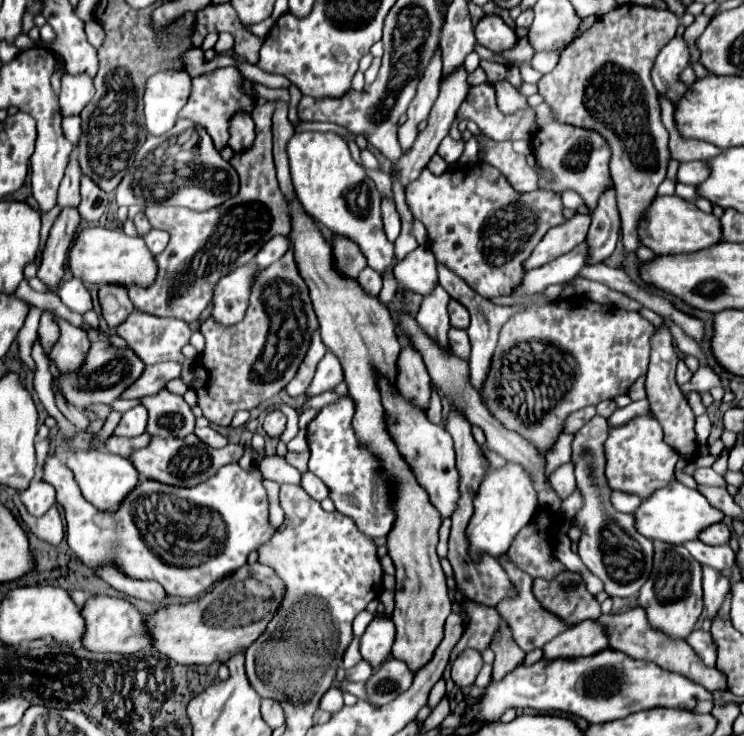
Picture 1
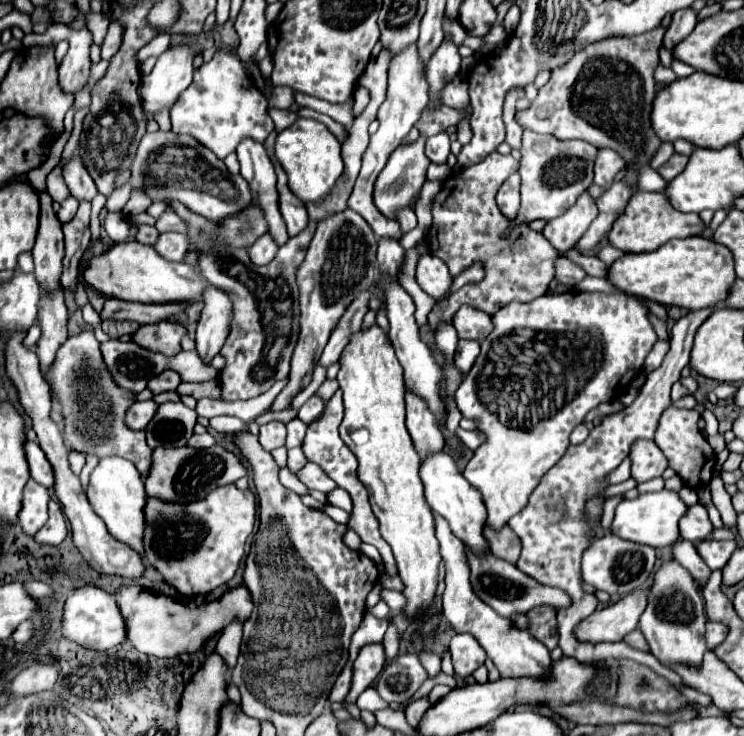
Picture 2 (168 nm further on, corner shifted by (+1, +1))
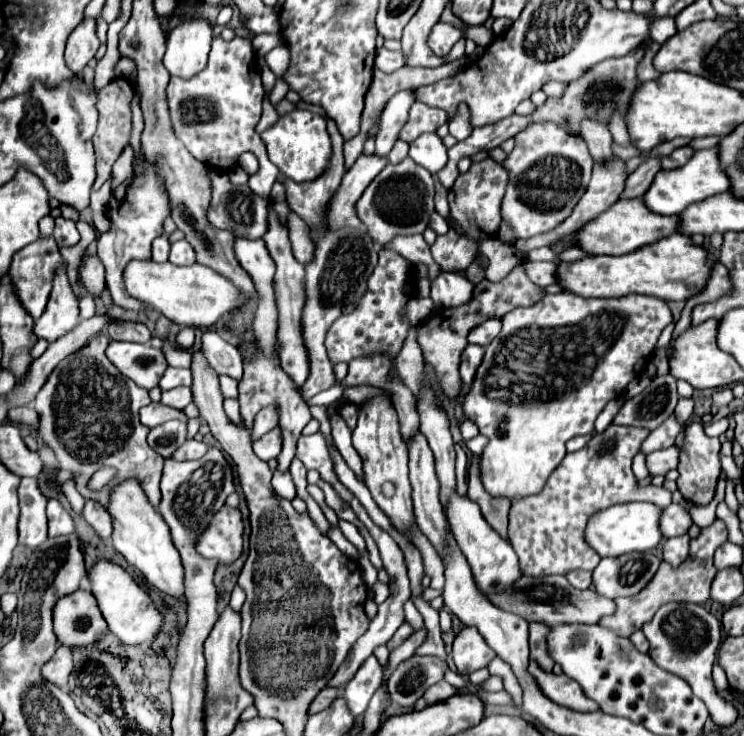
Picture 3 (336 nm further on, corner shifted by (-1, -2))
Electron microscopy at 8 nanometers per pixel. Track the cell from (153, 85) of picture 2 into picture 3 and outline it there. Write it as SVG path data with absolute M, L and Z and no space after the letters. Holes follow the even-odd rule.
M193 16L175 26L167 36L167 52L163 58L169 74L191 78L201 72L207 62L211 40L213 26L205 18Z

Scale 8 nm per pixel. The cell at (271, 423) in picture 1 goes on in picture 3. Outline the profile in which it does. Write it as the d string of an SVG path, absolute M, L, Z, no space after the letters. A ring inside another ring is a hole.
M273 428L269 434L261 436L259 440L253 442L253 452L261 458L261 460L271 460L271 458L277 458L277 454L281 452L281 430L279 428Z

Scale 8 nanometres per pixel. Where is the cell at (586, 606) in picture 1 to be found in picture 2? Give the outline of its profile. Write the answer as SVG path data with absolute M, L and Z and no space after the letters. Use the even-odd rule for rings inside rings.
M539 605L539 607L531 609L527 615L529 615L529 621L531 621L529 633L549 649L557 647L557 641L559 641L559 635L557 635L557 609L551 607L551 605L549 607Z

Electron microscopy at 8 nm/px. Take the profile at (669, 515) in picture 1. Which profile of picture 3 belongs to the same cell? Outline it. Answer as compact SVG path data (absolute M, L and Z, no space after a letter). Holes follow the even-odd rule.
M625 502L613 504L605 510L595 512L585 528L585 542L601 556L601 558L617 558L629 552L645 552L659 544L661 530L657 530L657 518L661 516L661 508L647 502Z

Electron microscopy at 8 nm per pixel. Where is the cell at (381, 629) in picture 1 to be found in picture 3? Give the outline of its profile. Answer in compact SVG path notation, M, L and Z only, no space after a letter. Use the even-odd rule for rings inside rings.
M371 656L369 660L363 662L355 678L345 686L347 704L353 716L361 716L367 710L371 696L381 686L381 680L383 680L383 668L377 662L377 658Z

